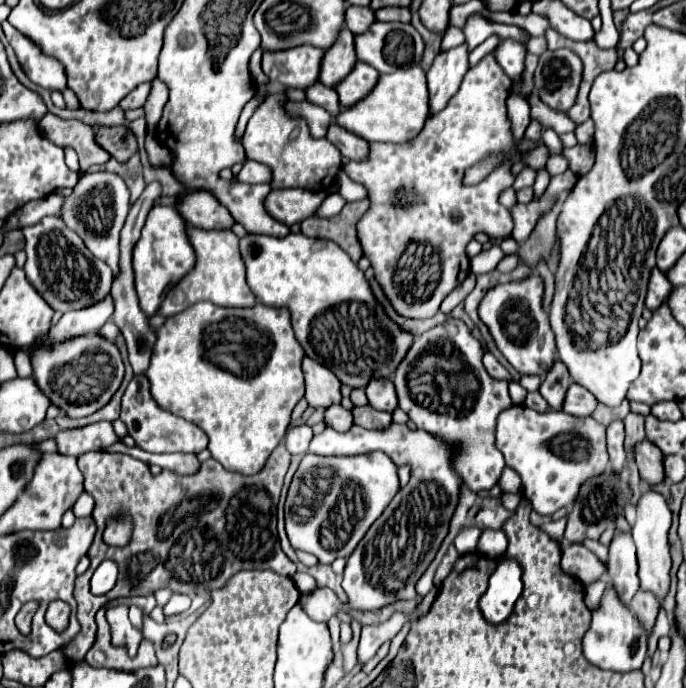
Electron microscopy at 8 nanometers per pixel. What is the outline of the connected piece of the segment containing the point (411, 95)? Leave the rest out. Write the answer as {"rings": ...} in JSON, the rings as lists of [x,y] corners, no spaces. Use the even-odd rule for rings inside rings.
{"rings":[[[409,67],[409,71],[395,71],[391,75],[381,75],[373,93],[361,103],[355,103],[349,109],[341,109],[337,115],[337,123],[355,135],[361,135],[367,141],[383,141],[383,143],[409,143],[415,139],[429,119],[429,89],[425,71],[417,67]]]}

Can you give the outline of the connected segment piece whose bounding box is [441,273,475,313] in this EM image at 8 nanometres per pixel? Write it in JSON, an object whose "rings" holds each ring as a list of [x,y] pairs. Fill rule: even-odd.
{"rings":[[[469,273],[469,275],[465,277],[465,281],[463,281],[461,285],[457,285],[457,287],[443,299],[441,311],[443,311],[443,313],[449,313],[455,305],[459,305],[459,303],[473,291],[473,287],[475,287],[475,275]]]}

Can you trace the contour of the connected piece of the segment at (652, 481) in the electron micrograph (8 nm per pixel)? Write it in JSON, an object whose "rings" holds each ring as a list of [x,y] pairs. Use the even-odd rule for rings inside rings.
{"rings":[[[645,439],[645,443],[637,443],[637,467],[643,481],[649,485],[659,485],[665,481],[665,457],[653,443]]]}

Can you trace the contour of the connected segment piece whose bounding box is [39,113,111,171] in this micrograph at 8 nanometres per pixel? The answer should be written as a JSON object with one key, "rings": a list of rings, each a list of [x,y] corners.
{"rings":[[[49,113],[39,121],[39,129],[49,141],[57,143],[59,147],[75,149],[79,155],[81,171],[95,163],[107,163],[111,159],[111,155],[95,141],[95,129],[77,119],[65,121]]]}

